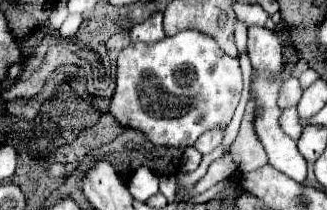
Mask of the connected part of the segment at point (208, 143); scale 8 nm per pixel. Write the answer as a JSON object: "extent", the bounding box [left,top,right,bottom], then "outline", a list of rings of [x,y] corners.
{"extent":[193,131,223,155],"outline":[[[209,131],[209,133],[201,135],[201,137],[197,139],[197,143],[193,143],[193,147],[195,147],[201,155],[207,155],[207,153],[211,153],[211,151],[221,143],[221,139],[223,139],[223,131]]]}

